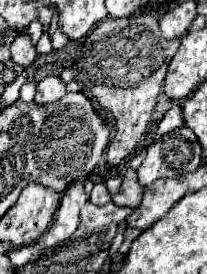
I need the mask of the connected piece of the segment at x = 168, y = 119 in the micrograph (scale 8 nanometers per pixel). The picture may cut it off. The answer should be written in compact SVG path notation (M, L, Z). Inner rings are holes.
M173 106L171 110L167 110L167 114L163 116L161 124L159 124L159 134L167 134L175 128L181 128L185 126L185 120L183 120L183 110L181 106Z

